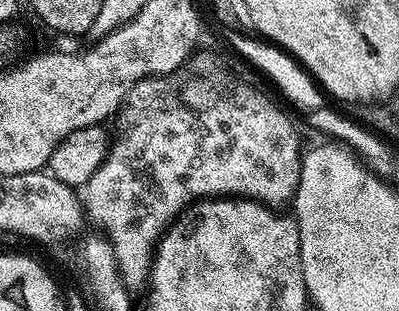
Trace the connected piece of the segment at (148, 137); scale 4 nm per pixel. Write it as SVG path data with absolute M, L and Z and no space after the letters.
M192 54L189 65L178 67L175 71L170 71L167 75L156 75L148 77L135 83L133 89L123 98L122 104L114 120L115 127L119 132L114 132L107 148L107 155L103 158L103 163L93 177L81 189L81 202L86 218L91 219L100 227L102 234L111 243L111 248L115 254L115 261L119 266L119 276L123 279L123 284L128 289L134 289L148 282L151 277L151 263L155 259L155 249L159 245L159 239L167 232L167 228L178 220L179 216L199 200L208 197L242 197L253 199L257 203L264 203L272 209L282 208L282 203L290 204L295 197L295 190L298 188L298 179L301 177L301 167L303 156L299 149L299 131L291 124L291 119L270 99L267 95L262 95L255 87L250 87L243 79L231 75L227 67L219 59L214 59L211 55Z

